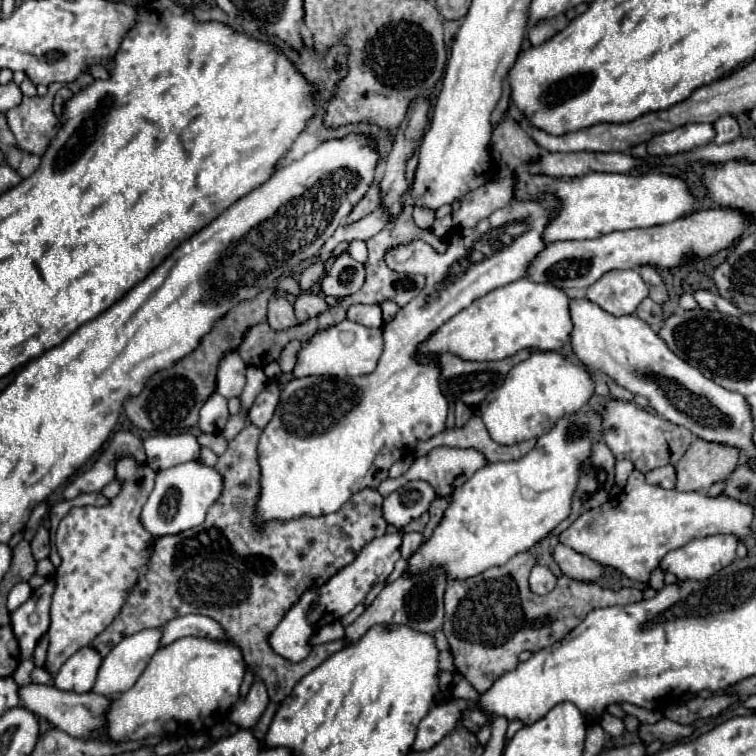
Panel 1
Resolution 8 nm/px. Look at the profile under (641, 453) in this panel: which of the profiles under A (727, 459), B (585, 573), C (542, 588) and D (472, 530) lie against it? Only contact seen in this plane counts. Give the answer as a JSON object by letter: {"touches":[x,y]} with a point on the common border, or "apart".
{"A":{"touches":[684,451]},"B":"apart","C":"apart","D":{"touches":[600,423]}}

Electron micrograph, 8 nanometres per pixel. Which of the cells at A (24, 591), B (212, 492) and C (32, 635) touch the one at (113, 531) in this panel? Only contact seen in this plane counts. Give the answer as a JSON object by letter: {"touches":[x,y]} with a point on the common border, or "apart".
{"A":"apart","B":{"touches":[142,509]},"C":{"touches":[51,604]}}

